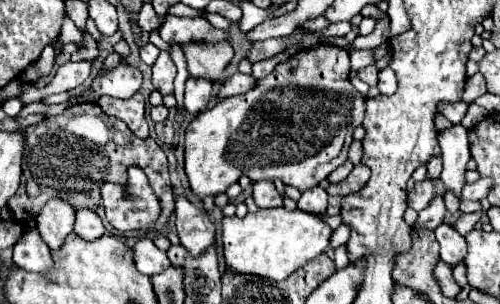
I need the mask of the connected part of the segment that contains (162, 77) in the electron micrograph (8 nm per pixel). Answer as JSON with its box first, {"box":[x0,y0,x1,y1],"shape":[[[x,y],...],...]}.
{"box":[152,51,176,95],"shape":[[[160,51],[156,63],[152,65],[152,83],[154,89],[162,95],[168,95],[174,91],[174,77],[176,77],[176,65],[170,59],[166,51]]]}

